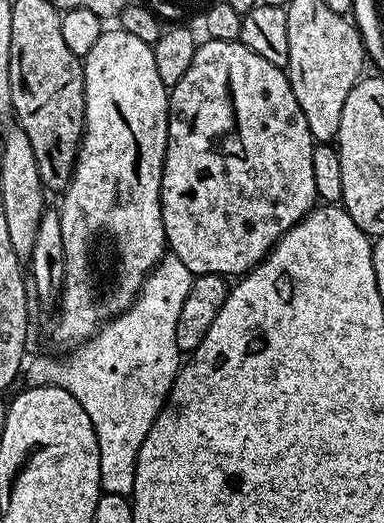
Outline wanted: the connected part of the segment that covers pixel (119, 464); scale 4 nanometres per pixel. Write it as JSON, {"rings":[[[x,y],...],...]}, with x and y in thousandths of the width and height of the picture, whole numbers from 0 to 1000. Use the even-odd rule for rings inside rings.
{"rings":[[[422,491],[406,514],[380,530],[346,581],[281,618],[266,620],[232,650],[203,658],[182,683],[96,683],[63,700],[60,721],[76,727],[68,730],[78,738],[164,740],[195,755],[195,763],[206,763],[227,786],[227,801],[237,801],[258,847],[263,931],[276,943],[336,950],[346,941],[357,864],[362,855],[372,855],[372,839],[383,839],[404,801],[417,793],[477,696],[477,677],[456,656],[456,625],[466,618],[466,595],[477,595],[477,572],[487,572],[487,556],[497,556],[505,528],[461,491]]]}

